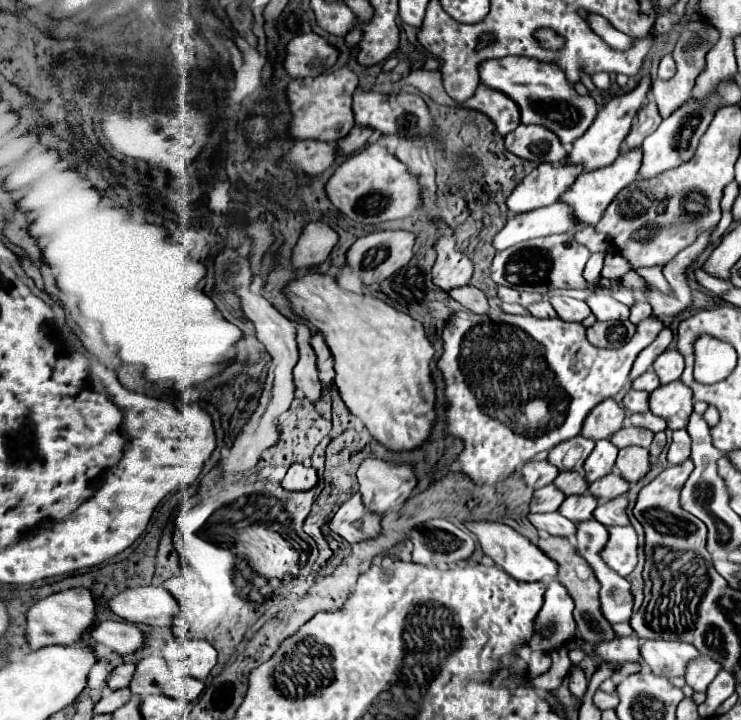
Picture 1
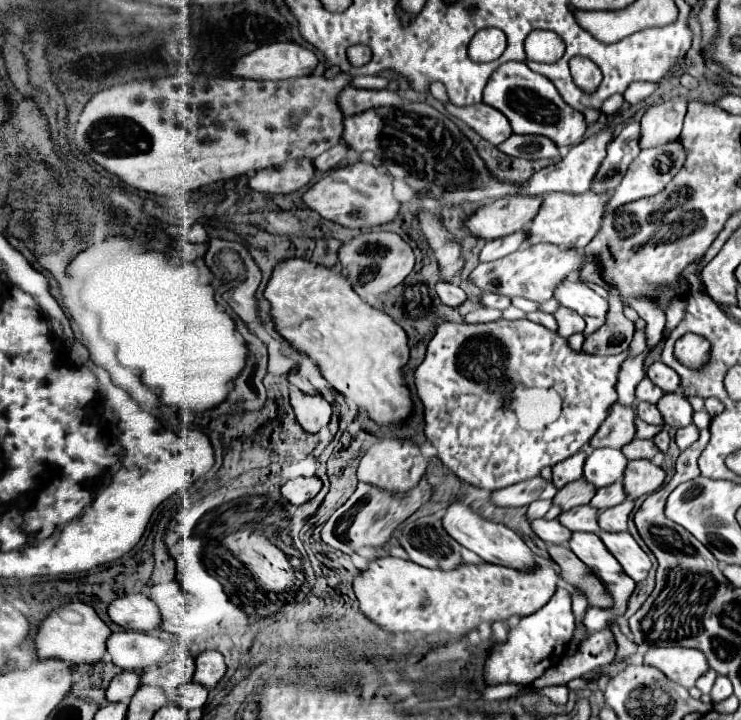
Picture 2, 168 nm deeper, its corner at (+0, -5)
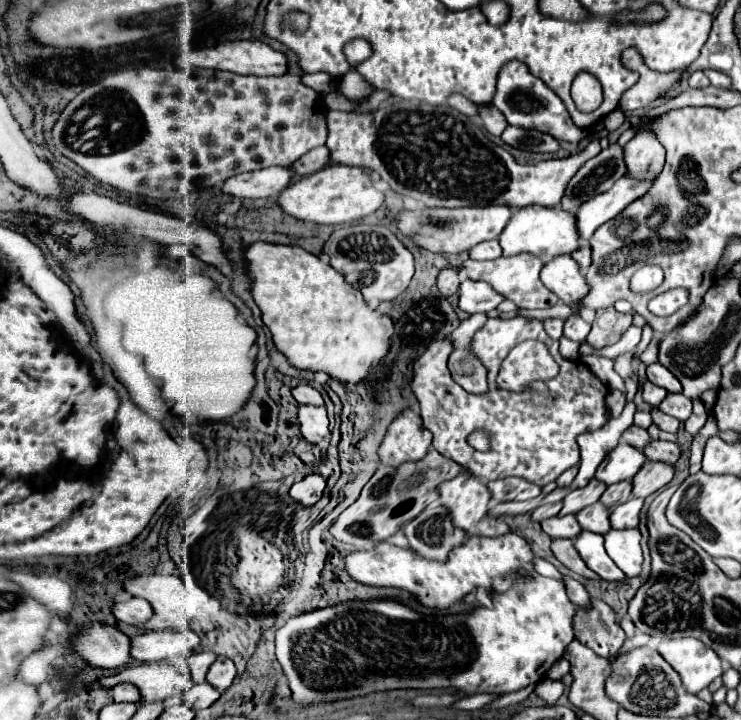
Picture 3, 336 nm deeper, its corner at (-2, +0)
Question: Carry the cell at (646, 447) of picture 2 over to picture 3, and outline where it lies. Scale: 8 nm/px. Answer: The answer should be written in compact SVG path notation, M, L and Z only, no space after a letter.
M650 441L644 447L644 455L652 461L662 461L662 463L674 465L676 459L680 457L680 449L676 443L670 443L670 441Z

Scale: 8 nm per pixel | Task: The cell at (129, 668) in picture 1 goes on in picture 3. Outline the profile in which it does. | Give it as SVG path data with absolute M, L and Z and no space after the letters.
M118 683L116 687L112 687L112 699L122 703L122 701L130 701L130 703L138 703L140 701L140 693L132 683Z

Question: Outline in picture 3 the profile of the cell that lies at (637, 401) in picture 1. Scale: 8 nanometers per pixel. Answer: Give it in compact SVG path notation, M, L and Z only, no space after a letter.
M654 407L654 409L650 411L650 415L652 415L654 425L658 425L662 431L668 431L668 433L676 433L676 431L678 431L680 421L678 421L678 419L674 419L674 417L670 417L670 415L660 413L660 409L658 409L658 407Z

